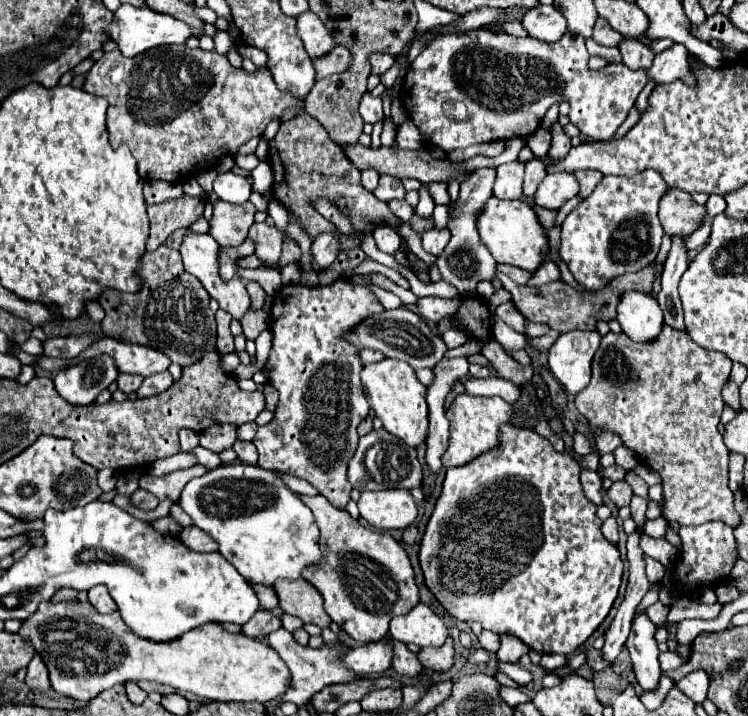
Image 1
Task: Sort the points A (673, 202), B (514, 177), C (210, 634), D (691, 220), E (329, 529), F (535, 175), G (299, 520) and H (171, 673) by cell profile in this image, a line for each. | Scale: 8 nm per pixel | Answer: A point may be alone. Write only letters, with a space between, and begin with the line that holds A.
A D
B
C H
E
F
G

